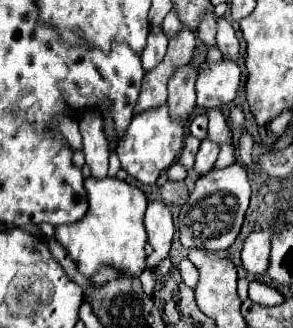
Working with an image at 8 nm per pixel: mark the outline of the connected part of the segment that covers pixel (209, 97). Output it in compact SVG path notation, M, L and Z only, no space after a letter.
M222 61L218 65L208 67L206 63L200 65L196 93L200 107L222 107L232 103L242 87L240 81L240 67L232 61Z

